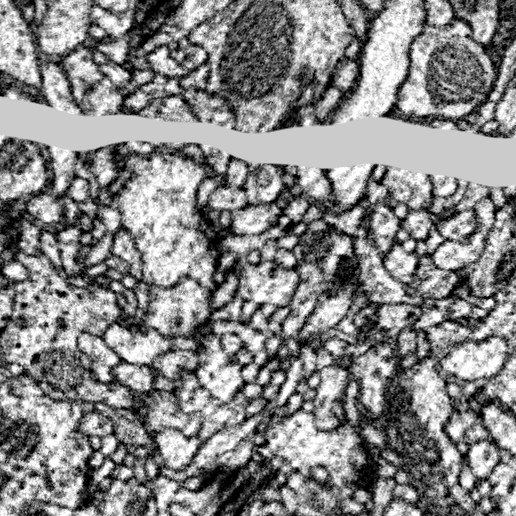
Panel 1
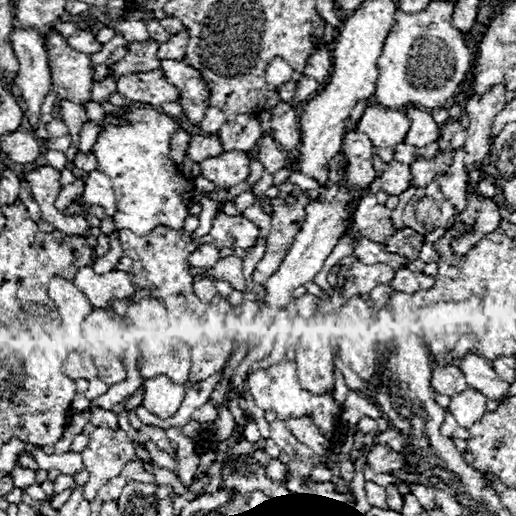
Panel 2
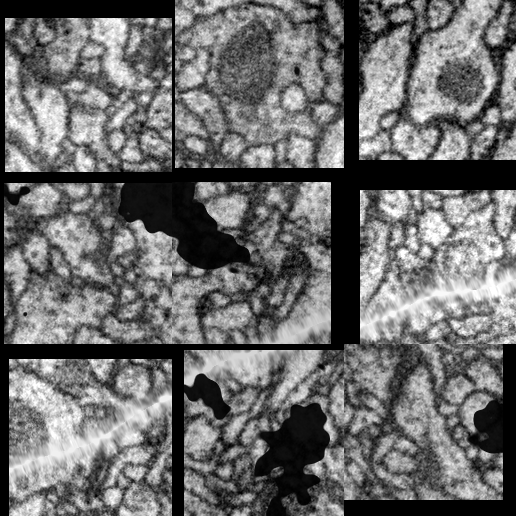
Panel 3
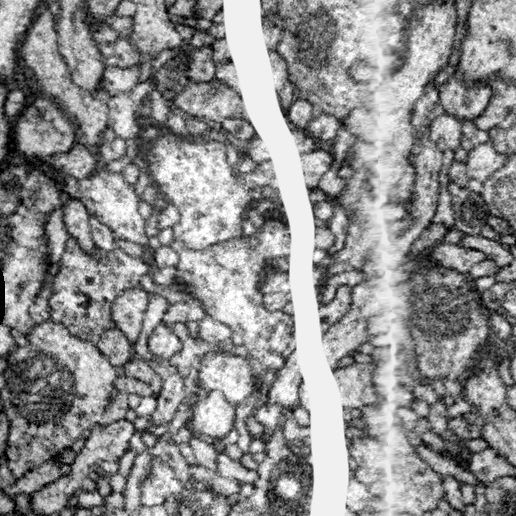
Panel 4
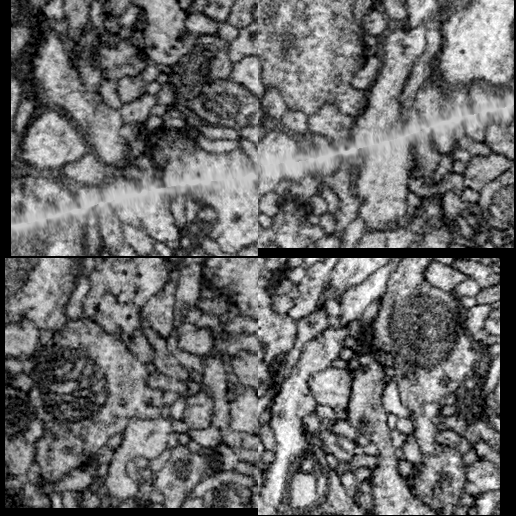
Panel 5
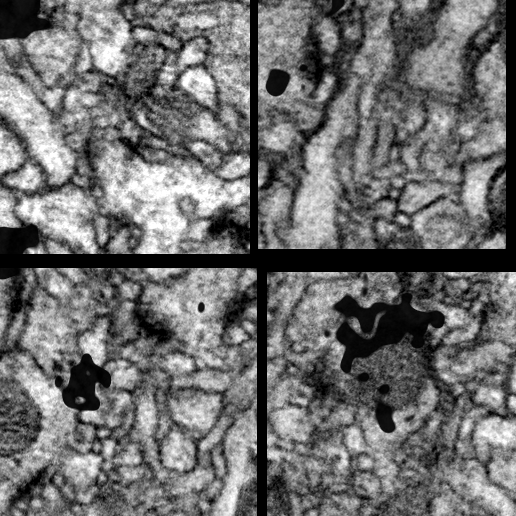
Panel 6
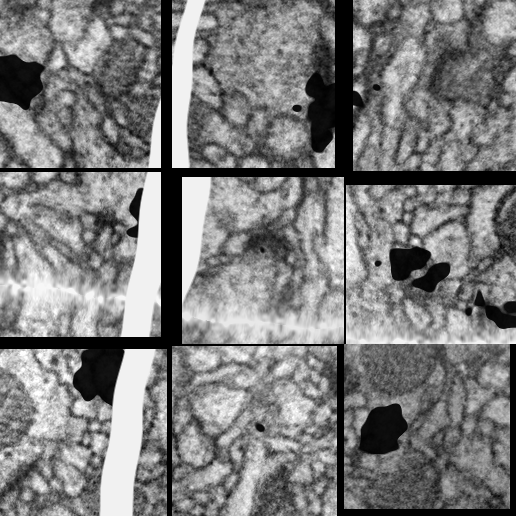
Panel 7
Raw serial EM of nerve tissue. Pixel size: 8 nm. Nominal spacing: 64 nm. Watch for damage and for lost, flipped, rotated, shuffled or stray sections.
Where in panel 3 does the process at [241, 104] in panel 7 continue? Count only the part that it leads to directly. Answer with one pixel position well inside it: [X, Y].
[234, 147]

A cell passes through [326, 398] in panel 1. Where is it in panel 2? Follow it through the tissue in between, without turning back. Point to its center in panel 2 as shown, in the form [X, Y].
[315, 357]

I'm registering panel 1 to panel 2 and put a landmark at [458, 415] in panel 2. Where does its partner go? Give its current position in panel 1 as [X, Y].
[474, 464]

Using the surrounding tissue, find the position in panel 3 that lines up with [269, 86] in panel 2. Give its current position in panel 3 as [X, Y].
[288, 117]

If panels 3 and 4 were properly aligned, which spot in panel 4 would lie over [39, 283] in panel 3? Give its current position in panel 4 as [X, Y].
[76, 246]

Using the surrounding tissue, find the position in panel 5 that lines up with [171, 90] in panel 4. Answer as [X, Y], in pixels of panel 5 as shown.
[186, 96]

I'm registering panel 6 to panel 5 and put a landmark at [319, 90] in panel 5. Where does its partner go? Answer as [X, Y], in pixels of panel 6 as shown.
[273, 109]

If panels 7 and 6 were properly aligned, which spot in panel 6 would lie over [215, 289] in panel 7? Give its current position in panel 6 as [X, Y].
[184, 290]

